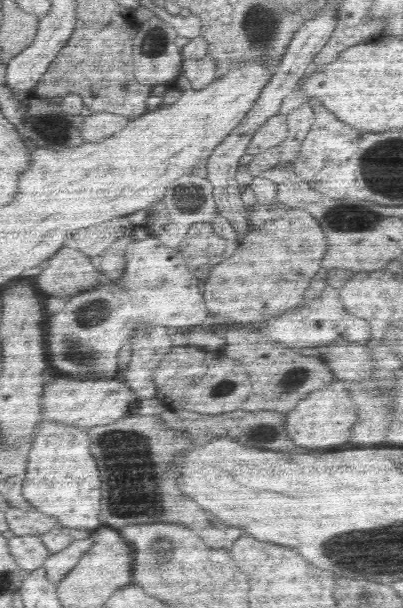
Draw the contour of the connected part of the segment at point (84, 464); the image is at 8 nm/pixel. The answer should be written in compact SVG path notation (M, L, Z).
M45 421L33 441L29 453L27 477L23 481L23 497L33 509L55 518L63 528L80 529L88 533L100 527L101 477L95 459L89 453L89 437L69 425Z

